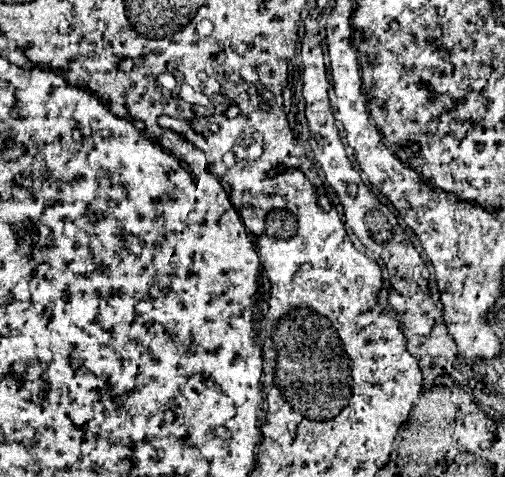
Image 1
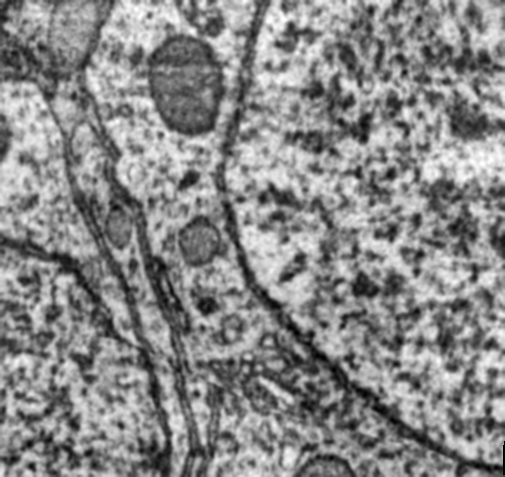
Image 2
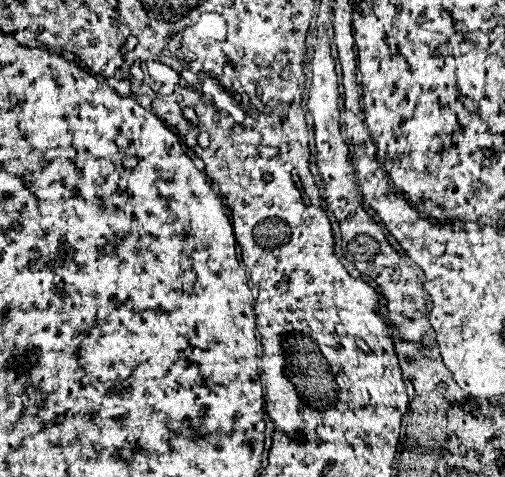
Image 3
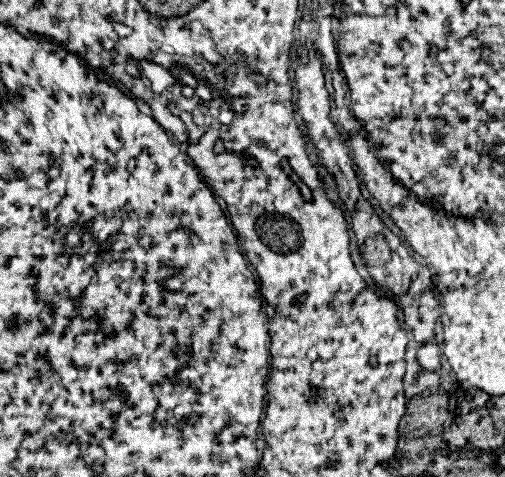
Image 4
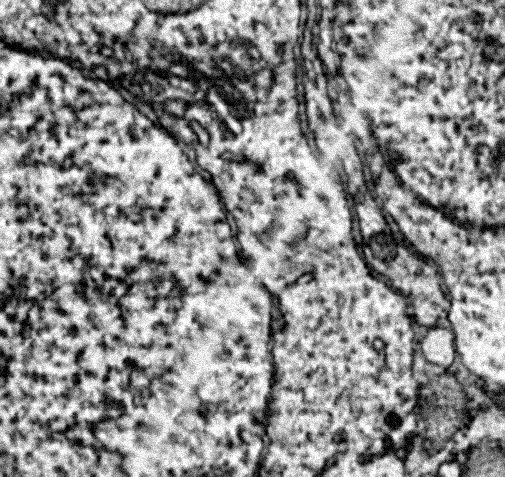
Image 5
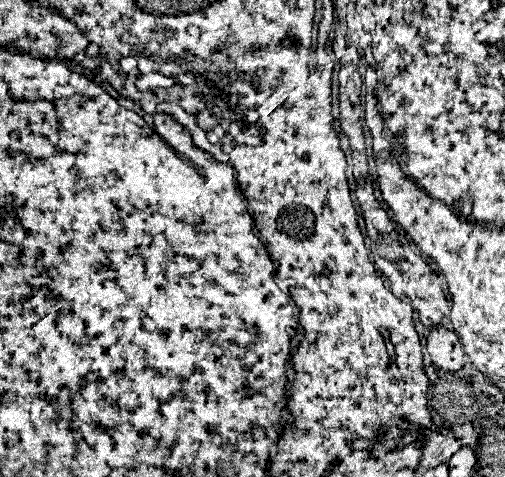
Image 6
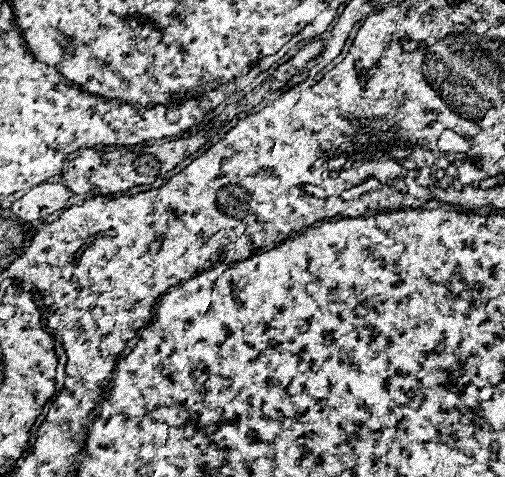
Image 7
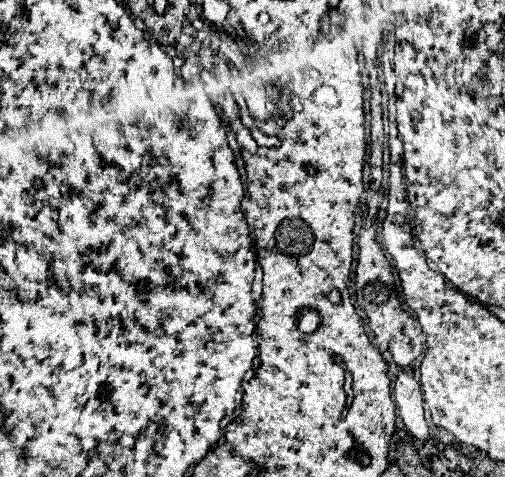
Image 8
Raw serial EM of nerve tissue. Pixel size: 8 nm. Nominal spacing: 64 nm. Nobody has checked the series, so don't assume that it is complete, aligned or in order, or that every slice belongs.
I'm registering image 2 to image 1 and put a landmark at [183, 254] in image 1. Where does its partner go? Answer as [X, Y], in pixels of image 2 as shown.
[306, 225]

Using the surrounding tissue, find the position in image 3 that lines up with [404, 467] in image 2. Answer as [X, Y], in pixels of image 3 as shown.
[93, 27]

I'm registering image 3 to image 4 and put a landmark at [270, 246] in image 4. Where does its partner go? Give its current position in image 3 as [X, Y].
[263, 244]

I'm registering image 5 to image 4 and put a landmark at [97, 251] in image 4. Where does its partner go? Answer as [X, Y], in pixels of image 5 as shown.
[81, 258]

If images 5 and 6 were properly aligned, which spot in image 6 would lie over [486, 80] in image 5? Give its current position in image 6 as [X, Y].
[495, 73]

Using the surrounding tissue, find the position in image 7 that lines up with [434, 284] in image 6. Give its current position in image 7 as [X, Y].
[92, 157]

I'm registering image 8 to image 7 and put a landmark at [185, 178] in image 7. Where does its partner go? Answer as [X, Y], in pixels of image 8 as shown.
[343, 267]

